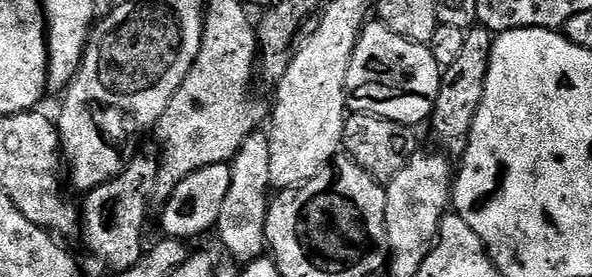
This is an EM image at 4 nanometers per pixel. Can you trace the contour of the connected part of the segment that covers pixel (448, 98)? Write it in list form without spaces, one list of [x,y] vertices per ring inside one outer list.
[[[475,26],[466,33],[464,46],[456,57],[456,62],[448,66],[442,73],[439,96],[434,104],[432,123],[434,122],[434,140],[439,149],[447,157],[461,158],[466,154],[470,144],[470,133],[474,130],[474,119],[478,107],[484,98],[484,86],[488,78],[490,55],[494,45],[495,33],[484,27]]]

